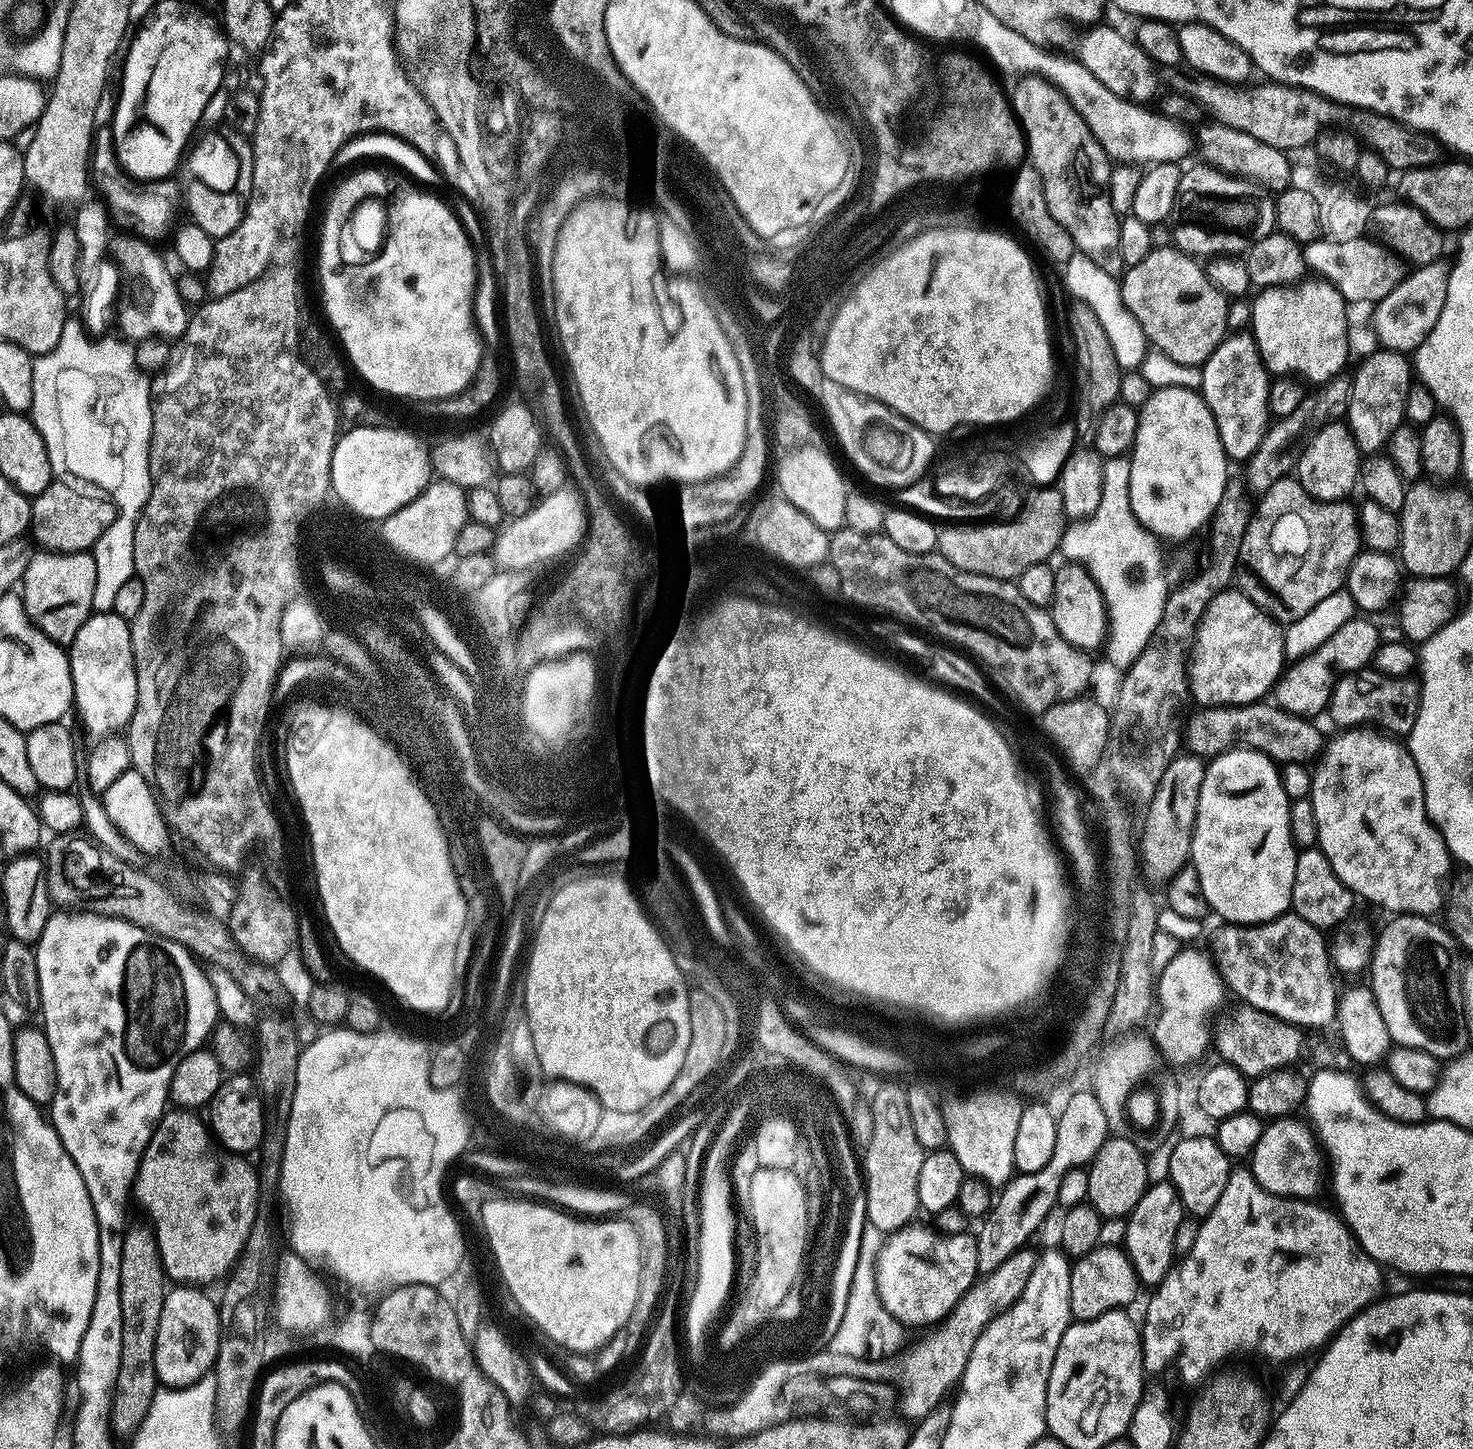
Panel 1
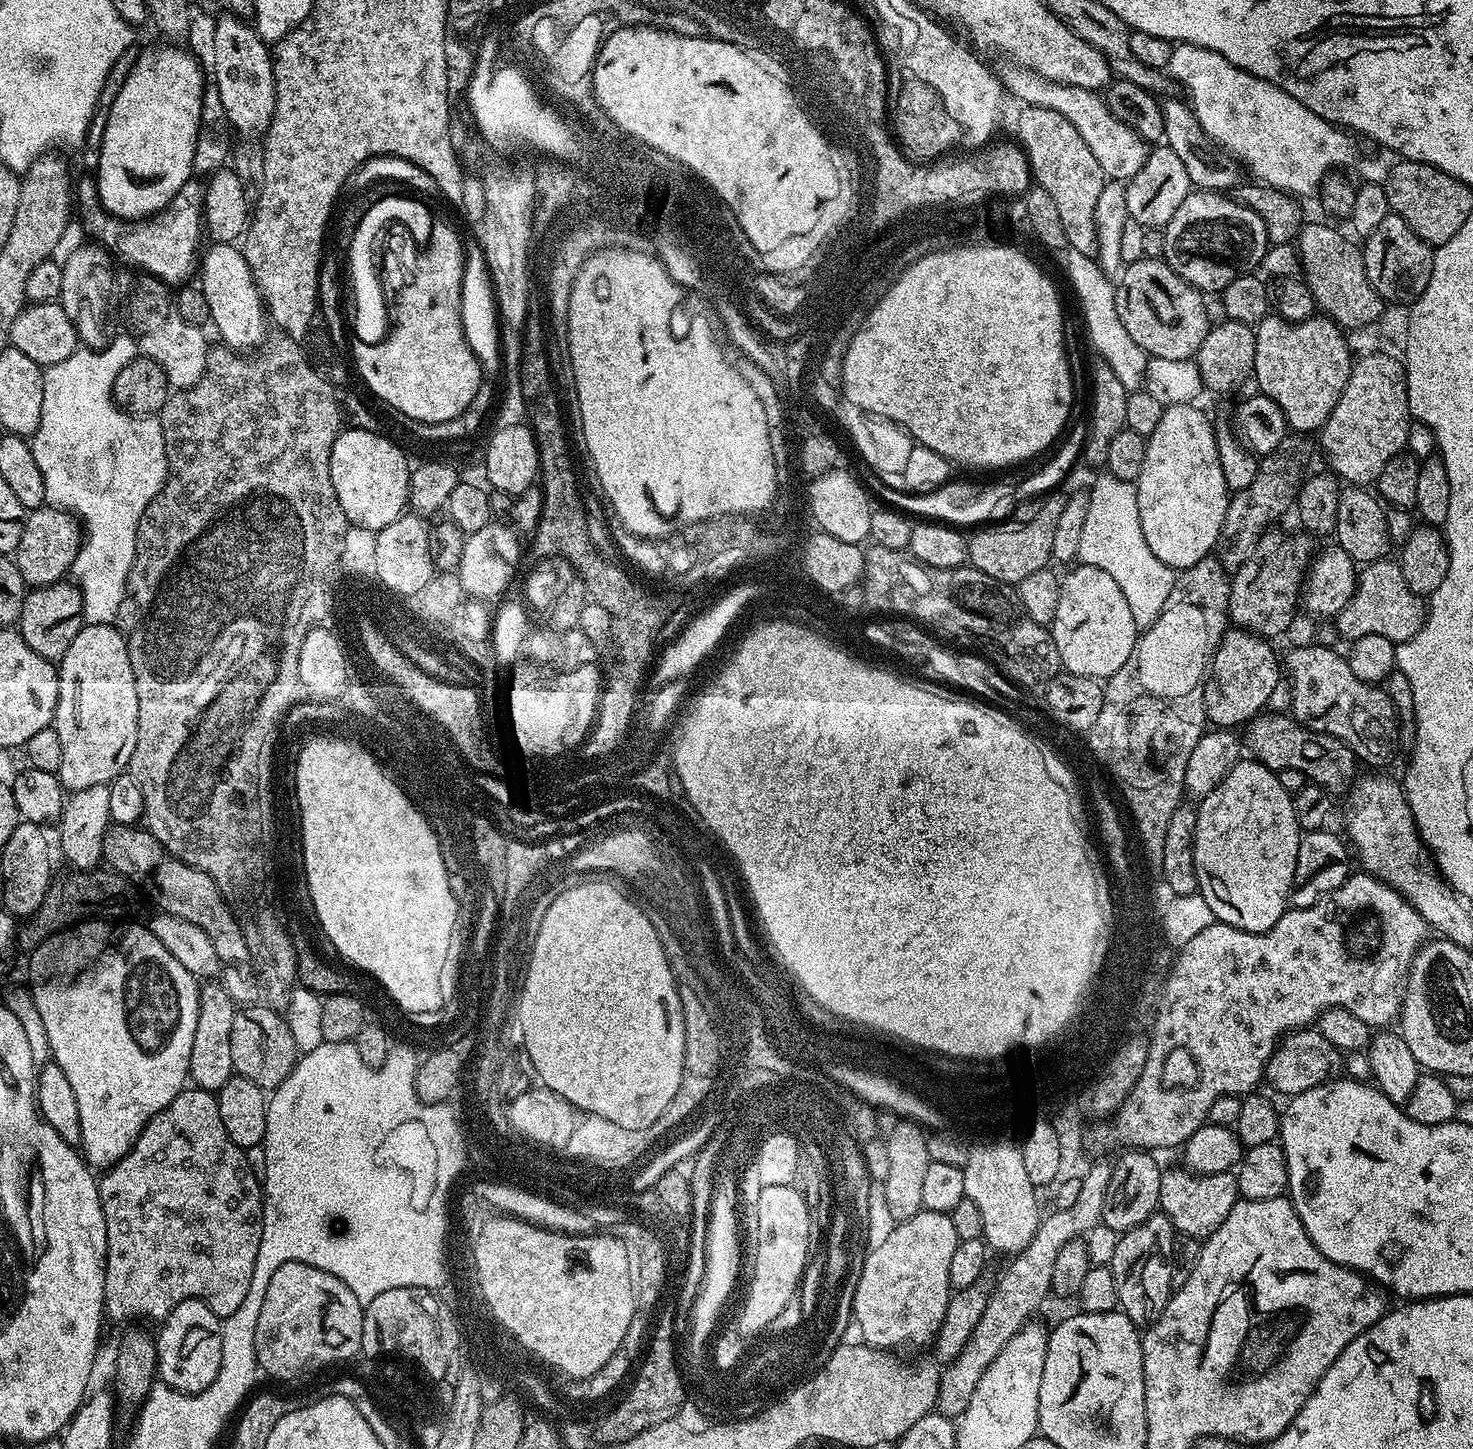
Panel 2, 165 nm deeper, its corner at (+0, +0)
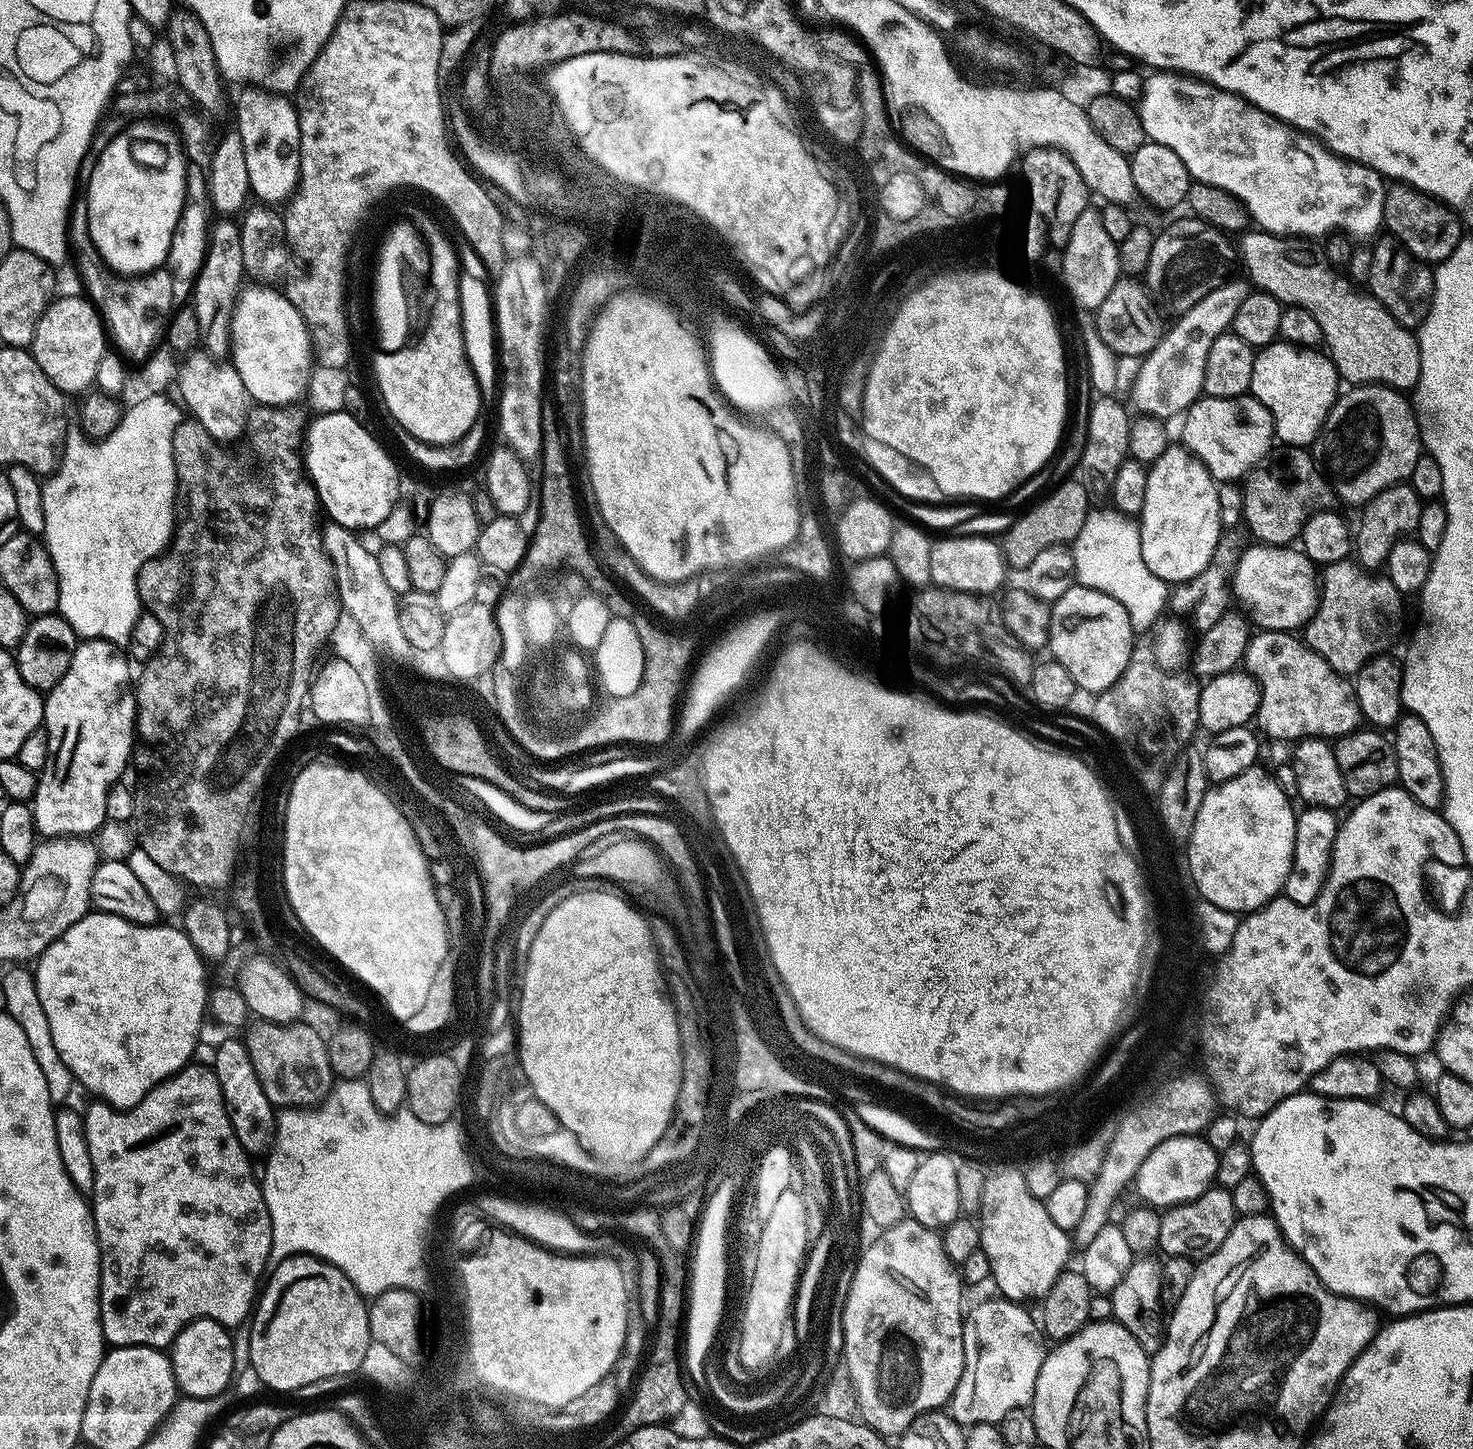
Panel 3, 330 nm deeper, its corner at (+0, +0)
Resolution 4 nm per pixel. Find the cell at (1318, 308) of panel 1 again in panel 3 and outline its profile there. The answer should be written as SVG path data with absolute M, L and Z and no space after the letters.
M1273 342L1256 352L1250 392L1270 410L1276 427L1275 439L1279 443L1281 440L1281 445L1294 448L1311 445L1336 404L1341 388L1342 381L1332 357L1315 347Z

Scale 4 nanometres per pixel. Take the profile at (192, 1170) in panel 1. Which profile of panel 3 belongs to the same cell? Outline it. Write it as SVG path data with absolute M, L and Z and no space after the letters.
M189 1063L168 1080L154 1086L154 1090L150 1090L150 1094L146 1094L146 1098L142 1098L142 1102L132 1108L121 1110L111 1108L103 1102L92 1102L88 1112L83 1113L86 1146L90 1146L90 1162L94 1162L94 1186L90 1193L90 1203L100 1247L100 1321L105 1341L117 1348L146 1346L167 1349L176 1335L195 1320L217 1320L223 1328L239 1329L254 1311L266 1269L269 1267L272 1223L264 1201L264 1189L261 1181L252 1177L252 1164L248 1161L251 1160L250 1153L244 1149L242 1142L238 1142L234 1126L230 1126L230 1118L226 1114L222 1098L222 1086L216 1073L207 1063L196 1063Z

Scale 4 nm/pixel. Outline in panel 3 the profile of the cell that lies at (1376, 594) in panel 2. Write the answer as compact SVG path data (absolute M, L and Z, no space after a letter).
M1351 559L1337 564L1329 564L1323 569L1322 583L1319 585L1319 604L1313 618L1302 632L1302 639L1314 649L1330 666L1341 674L1355 674L1367 660L1387 653L1388 647L1400 636L1400 623L1406 617L1406 600L1388 580L1387 575L1373 574L1369 569L1360 567Z

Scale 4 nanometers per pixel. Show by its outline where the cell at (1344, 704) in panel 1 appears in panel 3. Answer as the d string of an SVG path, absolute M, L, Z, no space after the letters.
M1257 631L1248 641L1242 664L1248 675L1260 683L1260 709L1256 711L1255 723L1270 739L1299 742L1309 738L1339 738L1361 727L1353 681L1335 672L1330 662L1308 647L1299 635Z

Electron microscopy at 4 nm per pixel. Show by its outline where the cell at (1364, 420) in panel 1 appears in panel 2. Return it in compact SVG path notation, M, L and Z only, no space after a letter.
M1383 350L1372 352L1361 360L1359 357L1350 370L1350 378L1346 382L1346 390L1342 390L1342 398L1338 398L1338 406L1334 406L1330 418L1318 433L1324 460L1329 464L1327 467L1345 485L1375 485L1378 474L1382 474L1386 467L1386 462L1407 449L1408 427L1413 422L1412 412L1408 408L1408 374L1404 370L1403 359L1388 356Z

